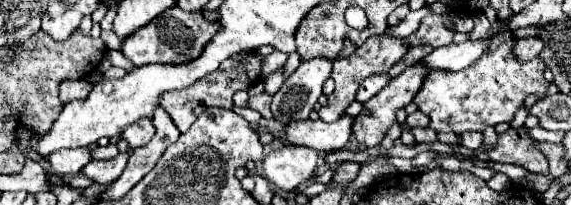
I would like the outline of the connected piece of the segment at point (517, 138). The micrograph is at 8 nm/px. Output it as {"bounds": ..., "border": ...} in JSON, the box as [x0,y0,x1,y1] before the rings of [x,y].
{"bounds":[486,125,548,175],"border":[[[522,125],[518,129],[508,129],[500,133],[496,147],[486,153],[490,161],[516,163],[516,165],[526,167],[528,171],[548,175],[548,159],[536,145],[538,141],[530,137],[528,127]]]}

